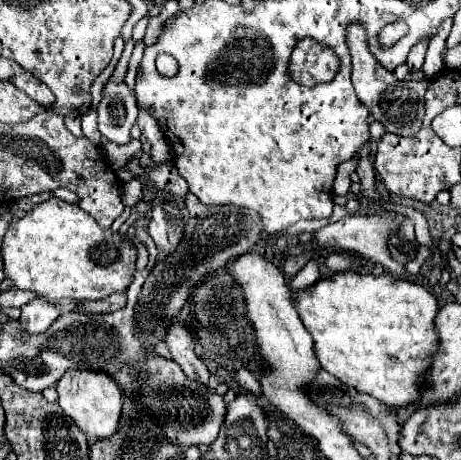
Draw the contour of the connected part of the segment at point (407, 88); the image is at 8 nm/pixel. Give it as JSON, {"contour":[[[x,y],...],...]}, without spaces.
{"contour":[[[354,25],[348,29],[348,47],[352,53],[352,83],[360,103],[364,103],[374,119],[384,125],[386,133],[394,133],[400,137],[412,137],[414,133],[418,133],[424,119],[424,95],[430,87],[430,79],[420,77],[398,81],[394,73],[382,69],[382,65],[378,65],[378,61],[374,61],[374,57],[368,53],[366,33],[362,25]]]}

